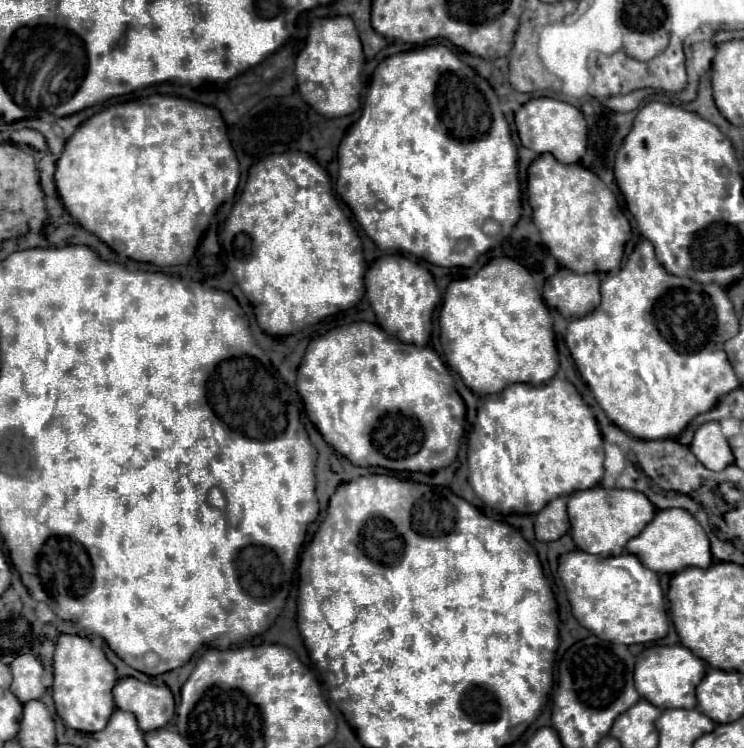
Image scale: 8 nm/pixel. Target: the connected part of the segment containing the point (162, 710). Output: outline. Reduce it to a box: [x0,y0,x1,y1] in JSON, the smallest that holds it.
[113,677,175,731]

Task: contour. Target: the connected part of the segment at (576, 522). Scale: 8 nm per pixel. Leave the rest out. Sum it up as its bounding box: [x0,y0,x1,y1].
[567,487,655,555]

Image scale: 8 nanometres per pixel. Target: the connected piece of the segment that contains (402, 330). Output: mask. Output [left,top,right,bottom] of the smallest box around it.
[365,255,441,347]

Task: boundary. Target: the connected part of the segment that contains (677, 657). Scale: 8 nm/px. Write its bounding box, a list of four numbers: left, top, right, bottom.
[635,645,705,707]

